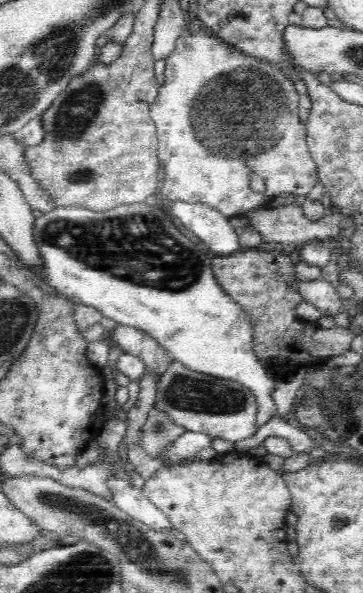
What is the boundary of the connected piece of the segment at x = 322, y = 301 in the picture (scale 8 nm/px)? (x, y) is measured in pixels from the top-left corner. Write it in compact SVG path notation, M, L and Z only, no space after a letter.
M316 279L316 281L299 281L295 284L302 294L303 301L310 303L320 309L323 315L336 316L343 313L342 298L340 298L337 289L334 289L328 281Z

